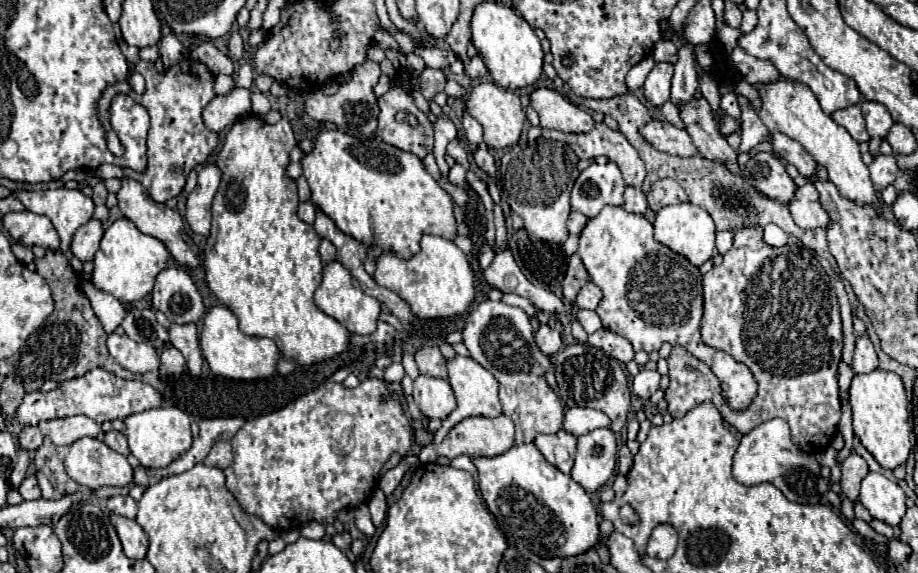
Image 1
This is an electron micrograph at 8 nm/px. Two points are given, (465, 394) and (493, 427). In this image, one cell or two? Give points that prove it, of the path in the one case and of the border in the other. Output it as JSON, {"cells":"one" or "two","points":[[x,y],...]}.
{"cells":"two","points":[[432,443],[441,444],[448,435],[448,432],[466,418],[476,416],[497,418],[503,413]]}

